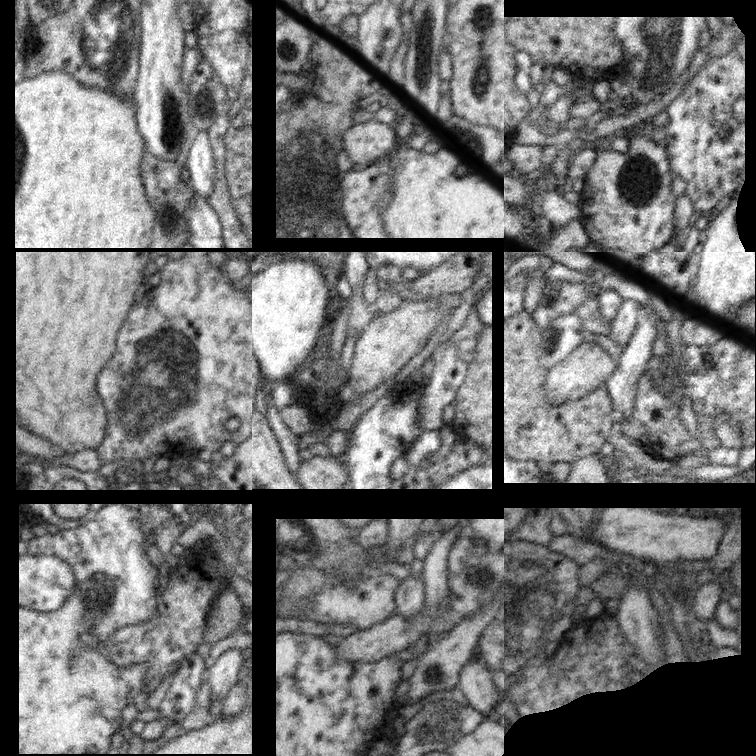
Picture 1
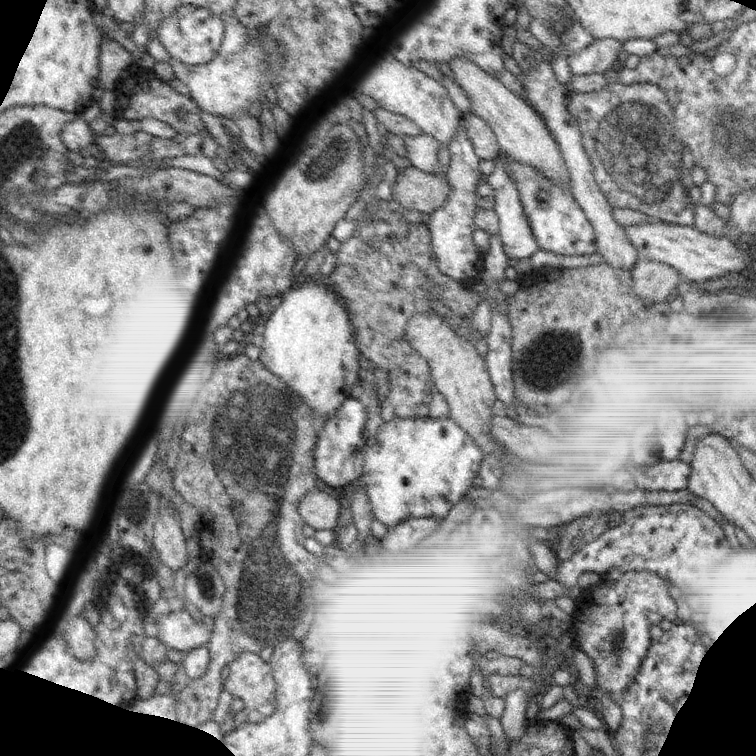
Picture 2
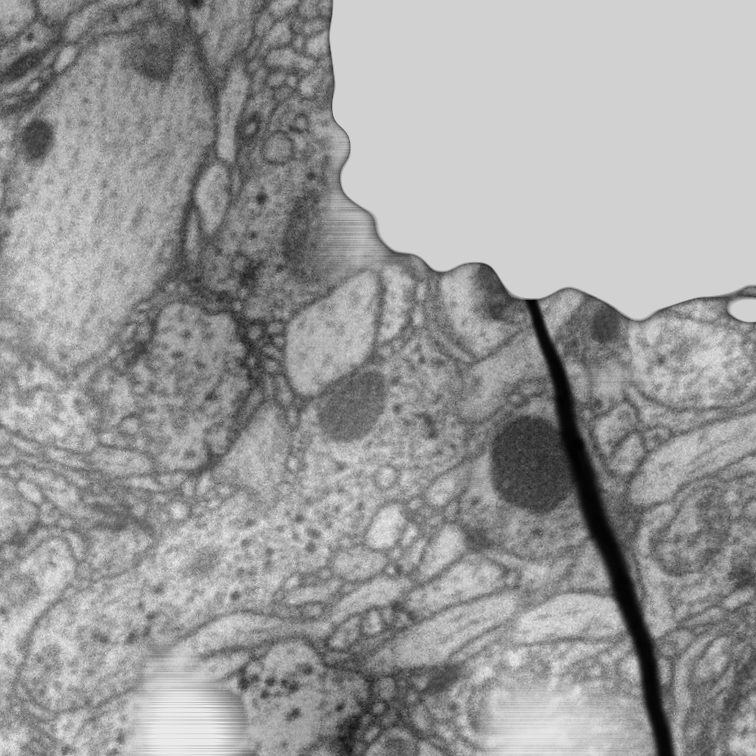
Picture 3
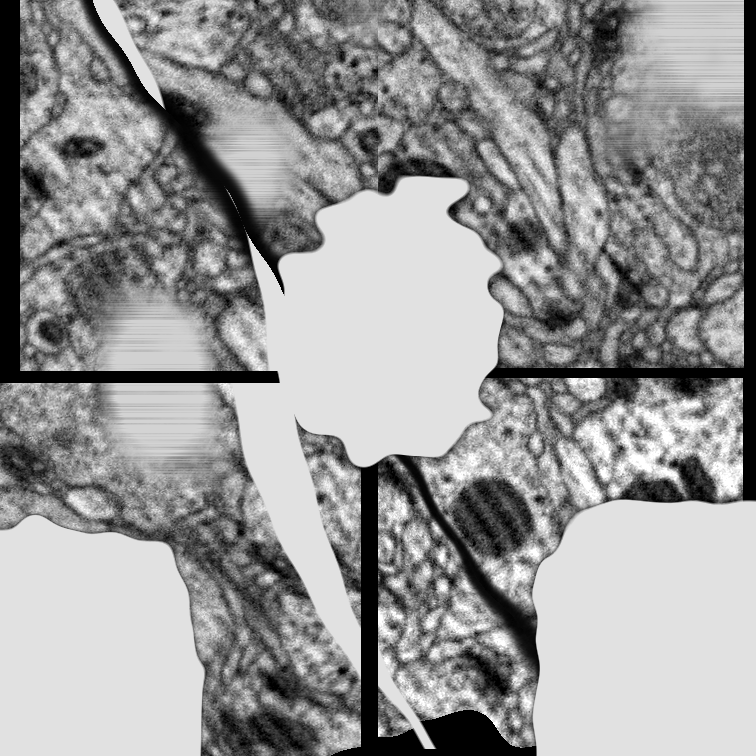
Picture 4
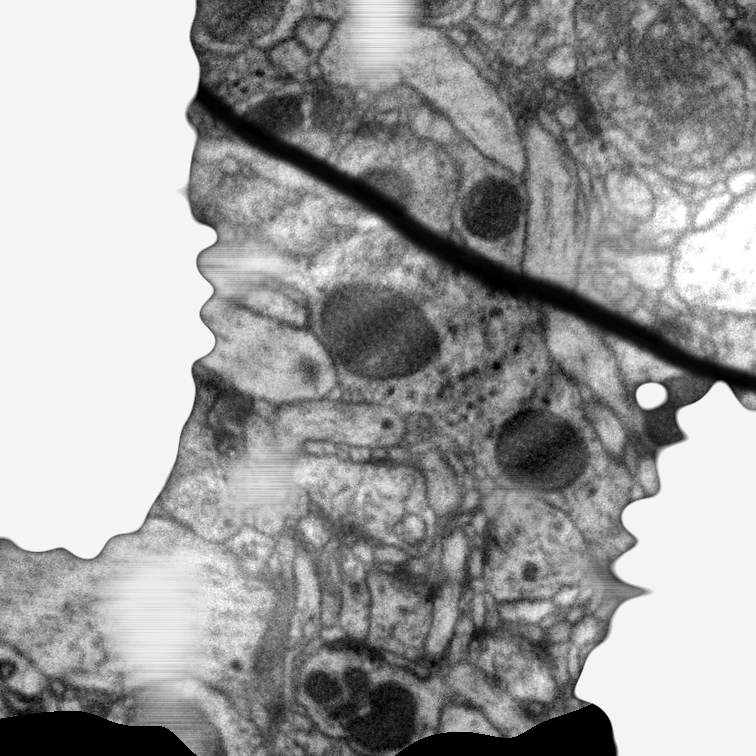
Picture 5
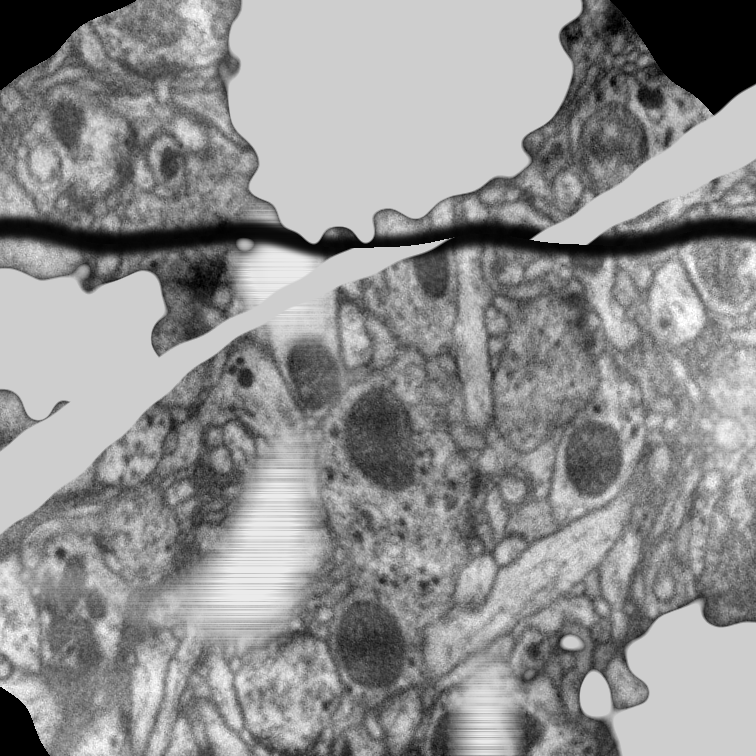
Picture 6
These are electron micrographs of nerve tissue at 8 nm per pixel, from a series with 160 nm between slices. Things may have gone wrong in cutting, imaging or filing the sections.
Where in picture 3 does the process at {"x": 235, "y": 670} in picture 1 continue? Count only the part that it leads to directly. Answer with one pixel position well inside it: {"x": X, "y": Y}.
{"x": 217, "y": 667}

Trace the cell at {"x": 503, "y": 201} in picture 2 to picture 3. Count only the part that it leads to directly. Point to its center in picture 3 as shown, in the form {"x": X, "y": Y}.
{"x": 449, "y": 542}

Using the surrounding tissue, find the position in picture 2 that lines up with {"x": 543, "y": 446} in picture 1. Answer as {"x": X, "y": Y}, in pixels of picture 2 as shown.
{"x": 607, "y": 285}

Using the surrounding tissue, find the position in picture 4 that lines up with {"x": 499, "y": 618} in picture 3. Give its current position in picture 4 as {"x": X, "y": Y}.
{"x": 569, "y": 227}

